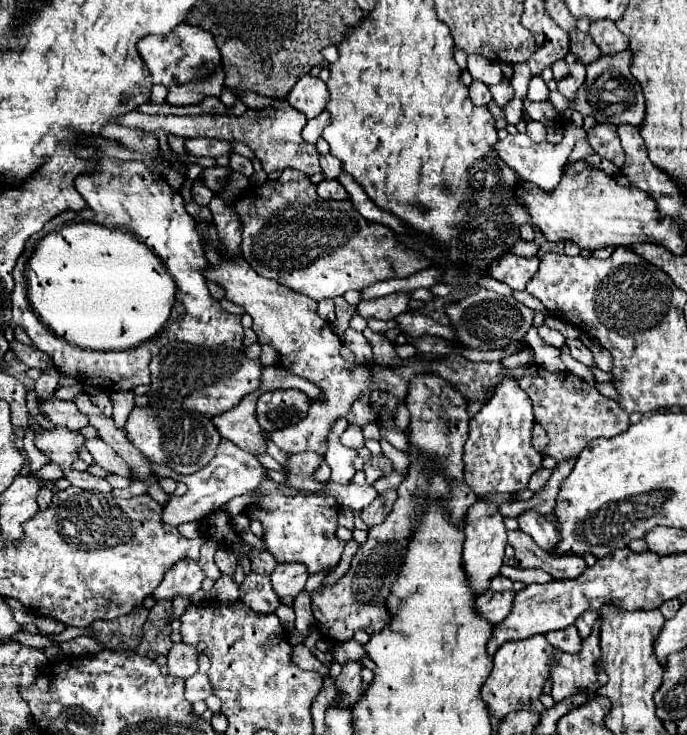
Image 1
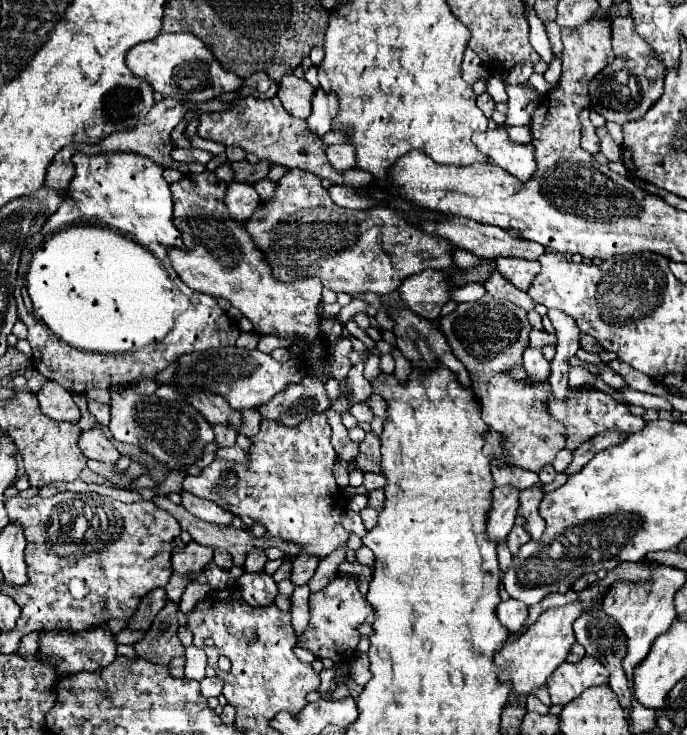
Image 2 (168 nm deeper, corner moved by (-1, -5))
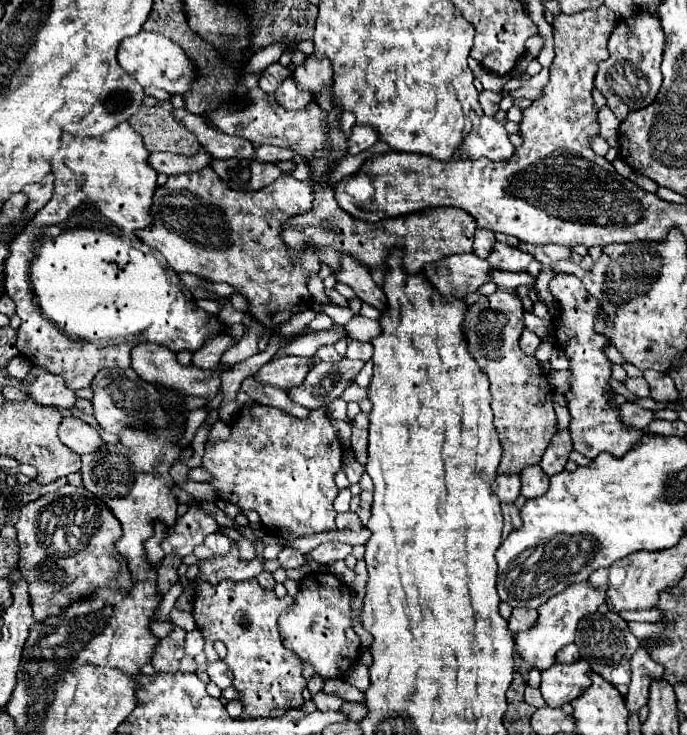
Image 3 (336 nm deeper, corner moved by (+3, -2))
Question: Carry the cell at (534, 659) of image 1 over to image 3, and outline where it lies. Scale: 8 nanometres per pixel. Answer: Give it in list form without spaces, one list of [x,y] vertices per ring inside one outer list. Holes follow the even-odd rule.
[[[584,580],[584,582],[578,582],[578,584],[570,584],[562,594],[552,596],[552,600],[548,600],[546,604],[542,604],[538,608],[540,618],[538,618],[536,626],[526,630],[526,632],[514,634],[516,652],[526,660],[528,666],[538,666],[540,670],[550,668],[554,664],[556,652],[560,648],[564,648],[566,644],[574,642],[574,634],[576,634],[580,618],[584,618],[592,610],[598,610],[600,604],[604,604],[606,590],[608,590],[606,584],[604,586],[592,586],[588,580]]]

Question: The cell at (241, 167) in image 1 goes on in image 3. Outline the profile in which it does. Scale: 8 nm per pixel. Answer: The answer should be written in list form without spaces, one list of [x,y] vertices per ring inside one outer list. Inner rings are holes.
[[[172,108],[172,116],[186,124],[186,128],[200,140],[200,144],[216,158],[216,160],[226,160],[226,158],[252,158],[256,154],[256,148],[252,142],[238,138],[238,136],[228,136],[214,126],[208,126],[202,116],[196,116],[184,108]]]

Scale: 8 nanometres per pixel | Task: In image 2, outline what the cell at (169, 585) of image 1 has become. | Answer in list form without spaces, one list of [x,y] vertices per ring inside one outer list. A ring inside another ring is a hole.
[[[196,541],[188,543],[184,549],[174,551],[172,555],[172,569],[178,575],[188,577],[190,581],[194,579],[196,573],[202,573],[204,567],[212,561],[212,549],[198,545]]]

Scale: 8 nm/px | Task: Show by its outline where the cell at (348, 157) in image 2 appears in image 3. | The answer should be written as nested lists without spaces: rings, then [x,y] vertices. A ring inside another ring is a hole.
[[[352,126],[352,134],[348,138],[348,152],[350,154],[360,154],[368,148],[372,148],[378,142],[378,132],[372,126]]]

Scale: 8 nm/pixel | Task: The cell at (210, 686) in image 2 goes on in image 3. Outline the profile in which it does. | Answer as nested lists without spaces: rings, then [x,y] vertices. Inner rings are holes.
[[[216,660],[216,662],[210,662],[208,664],[208,676],[210,676],[210,680],[214,682],[214,684],[218,684],[222,690],[224,688],[228,688],[228,686],[232,686],[232,672],[230,672],[230,668],[228,668],[228,664],[224,664],[222,660]]]

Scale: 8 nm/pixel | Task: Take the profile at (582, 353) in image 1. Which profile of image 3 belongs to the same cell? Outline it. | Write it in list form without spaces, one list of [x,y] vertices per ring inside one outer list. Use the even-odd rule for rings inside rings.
[[[628,378],[628,380],[626,380],[626,388],[628,388],[632,394],[640,396],[640,398],[650,396],[650,386],[648,386],[648,382],[646,382],[644,378]]]

